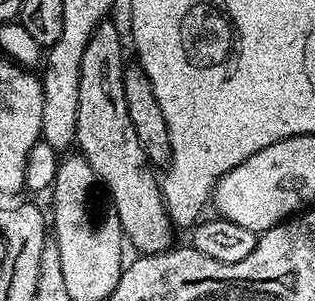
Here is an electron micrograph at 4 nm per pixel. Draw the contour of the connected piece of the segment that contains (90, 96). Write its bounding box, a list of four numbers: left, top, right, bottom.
[76,20,175,255]

